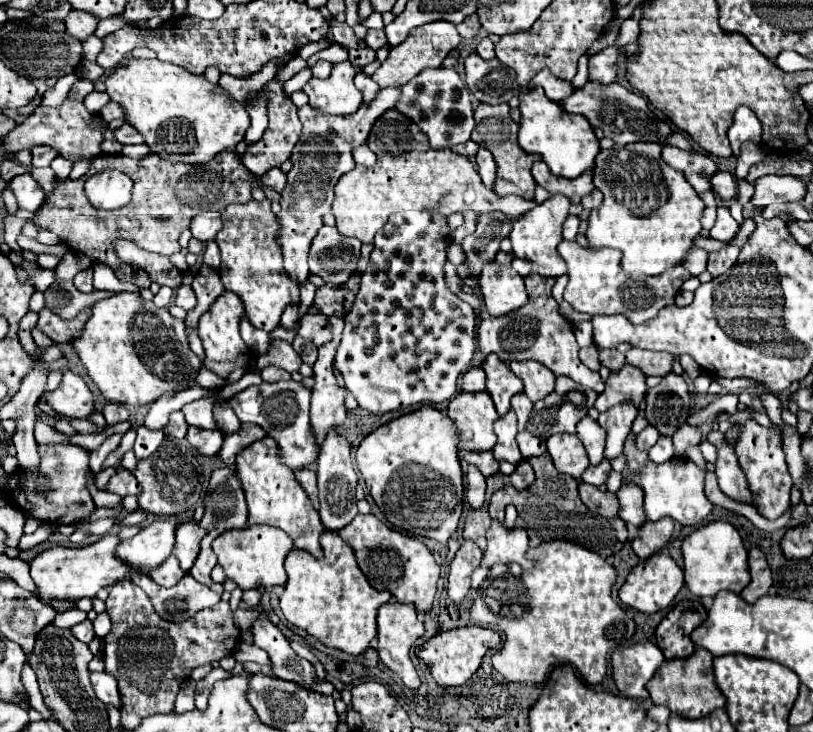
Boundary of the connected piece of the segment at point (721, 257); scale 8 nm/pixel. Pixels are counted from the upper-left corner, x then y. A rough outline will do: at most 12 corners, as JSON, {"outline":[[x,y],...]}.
{"outline":[[724,245],[710,253],[712,277],[726,273],[738,261],[740,249]]}

